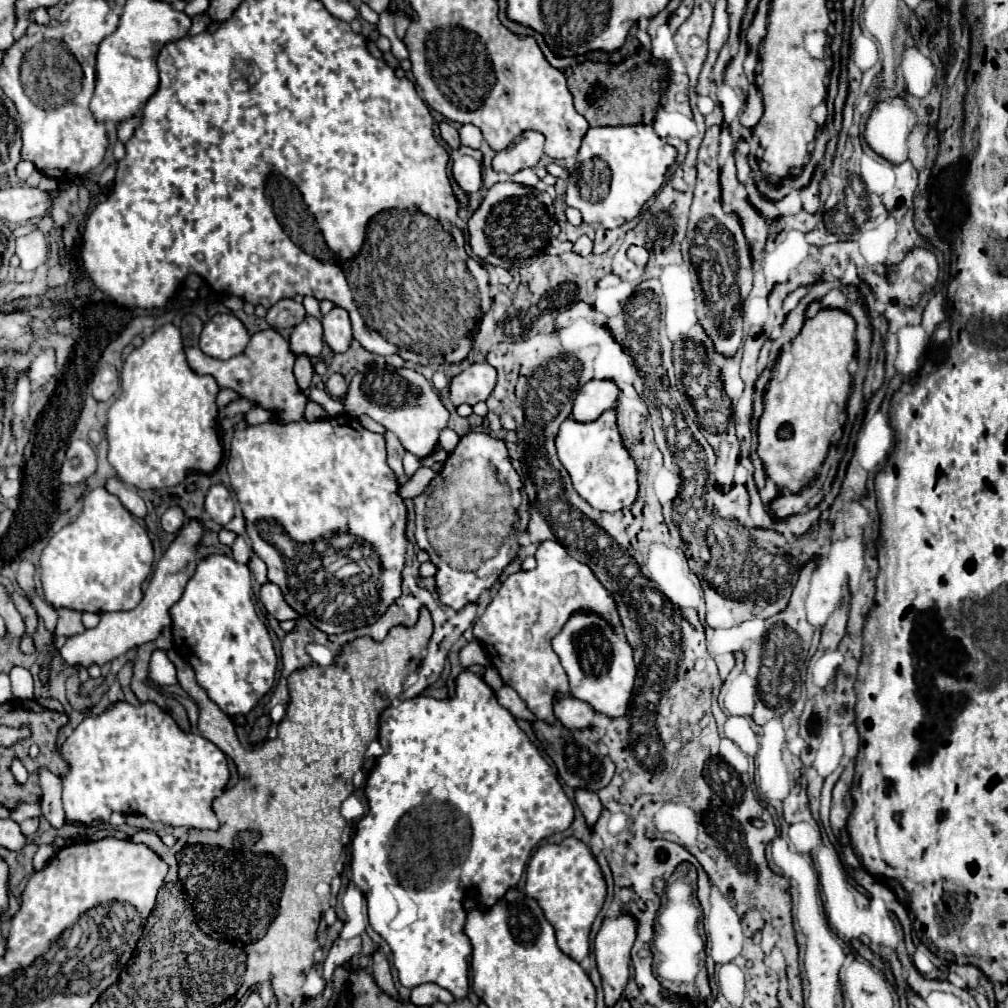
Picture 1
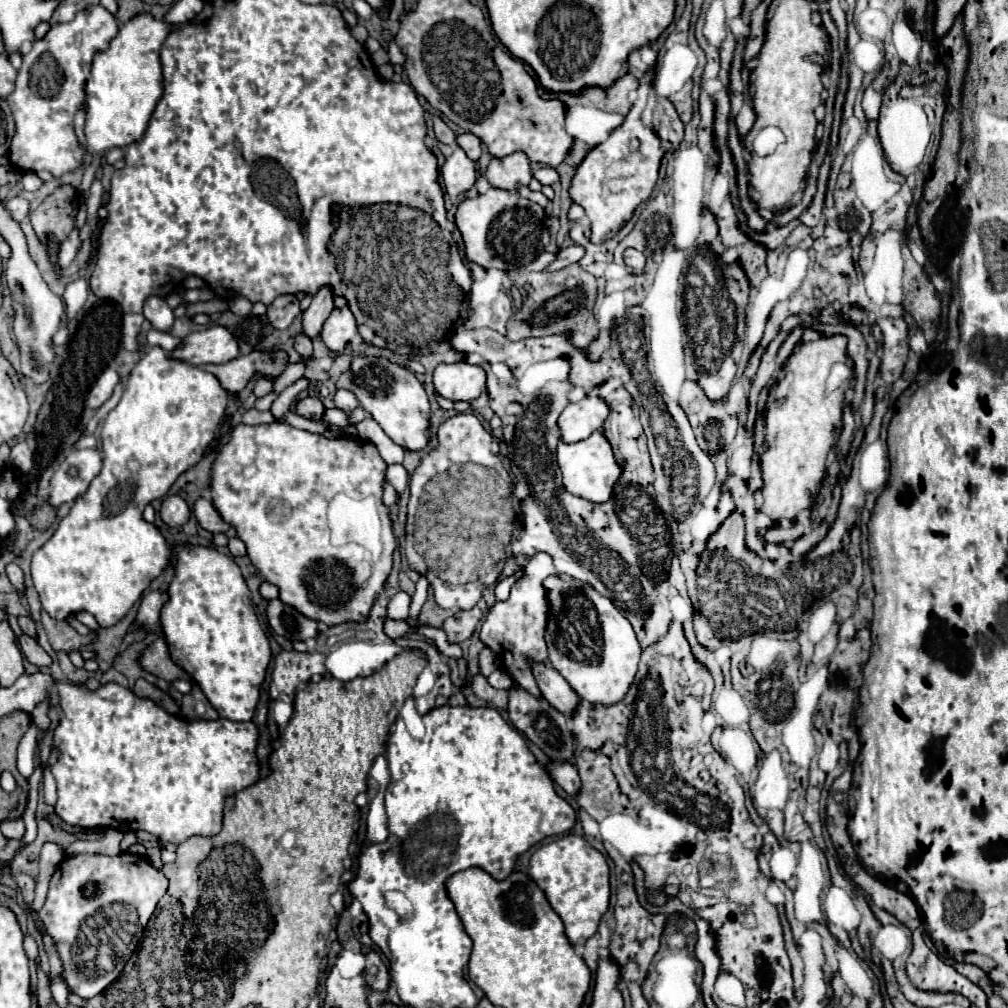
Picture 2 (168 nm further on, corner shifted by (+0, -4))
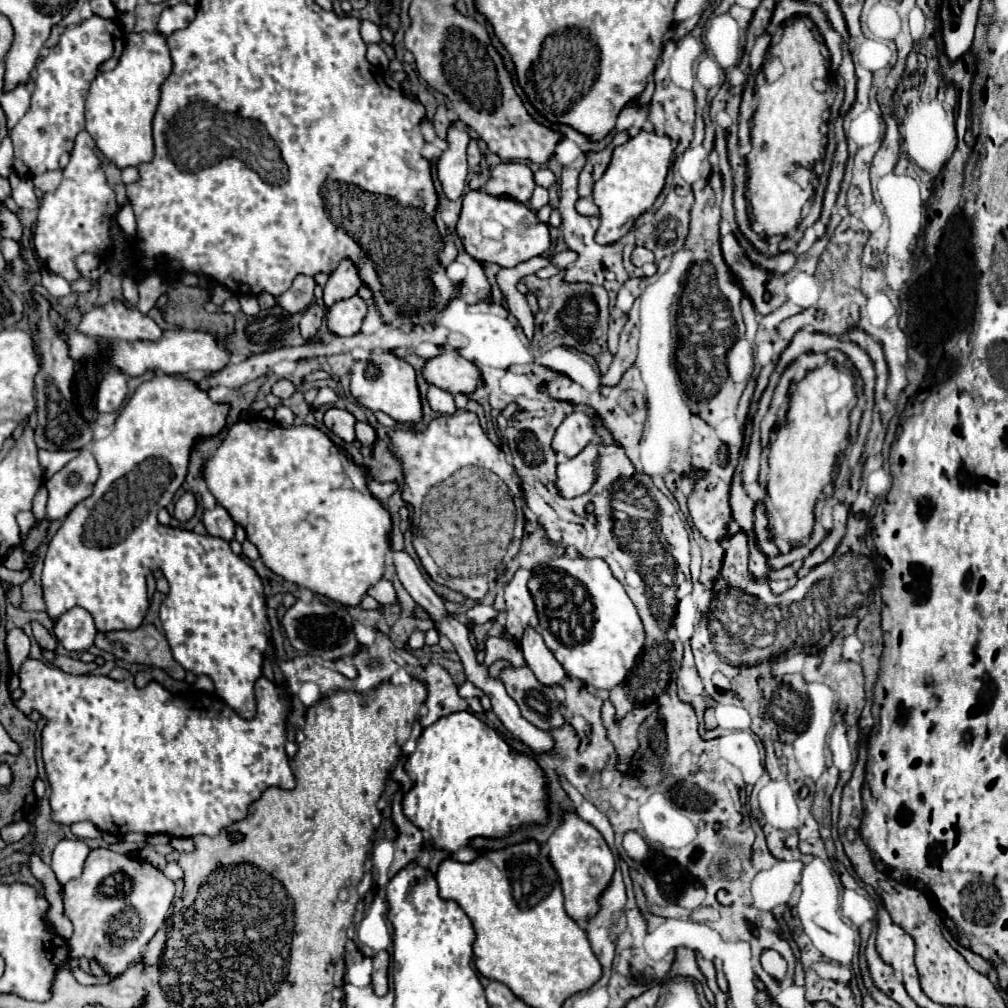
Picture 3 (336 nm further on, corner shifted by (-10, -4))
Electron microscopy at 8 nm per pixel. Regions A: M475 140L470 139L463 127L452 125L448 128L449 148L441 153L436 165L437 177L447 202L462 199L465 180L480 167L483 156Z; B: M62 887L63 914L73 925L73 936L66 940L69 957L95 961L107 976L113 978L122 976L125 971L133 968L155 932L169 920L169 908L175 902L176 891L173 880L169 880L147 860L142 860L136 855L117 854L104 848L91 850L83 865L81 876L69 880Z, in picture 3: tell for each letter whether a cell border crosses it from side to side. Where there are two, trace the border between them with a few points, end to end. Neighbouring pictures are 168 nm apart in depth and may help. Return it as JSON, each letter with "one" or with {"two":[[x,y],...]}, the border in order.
{"A":{"two":[[470,139],[466,148],[466,156],[471,171]]},"B":"one"}

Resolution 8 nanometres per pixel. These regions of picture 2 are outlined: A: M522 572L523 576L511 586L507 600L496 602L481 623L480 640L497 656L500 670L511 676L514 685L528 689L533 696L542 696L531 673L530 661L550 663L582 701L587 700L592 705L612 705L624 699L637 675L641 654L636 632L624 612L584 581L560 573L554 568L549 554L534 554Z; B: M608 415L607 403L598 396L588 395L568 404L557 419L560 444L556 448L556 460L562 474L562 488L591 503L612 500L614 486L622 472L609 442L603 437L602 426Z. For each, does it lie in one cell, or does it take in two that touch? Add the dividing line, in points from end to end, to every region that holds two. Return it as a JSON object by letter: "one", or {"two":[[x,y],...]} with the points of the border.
{"A":{"two":[[560,574],[548,575],[541,581],[548,604],[543,633],[548,662]]},"B":{"two":[[601,430],[597,429],[587,437],[572,443],[560,441]]}}

